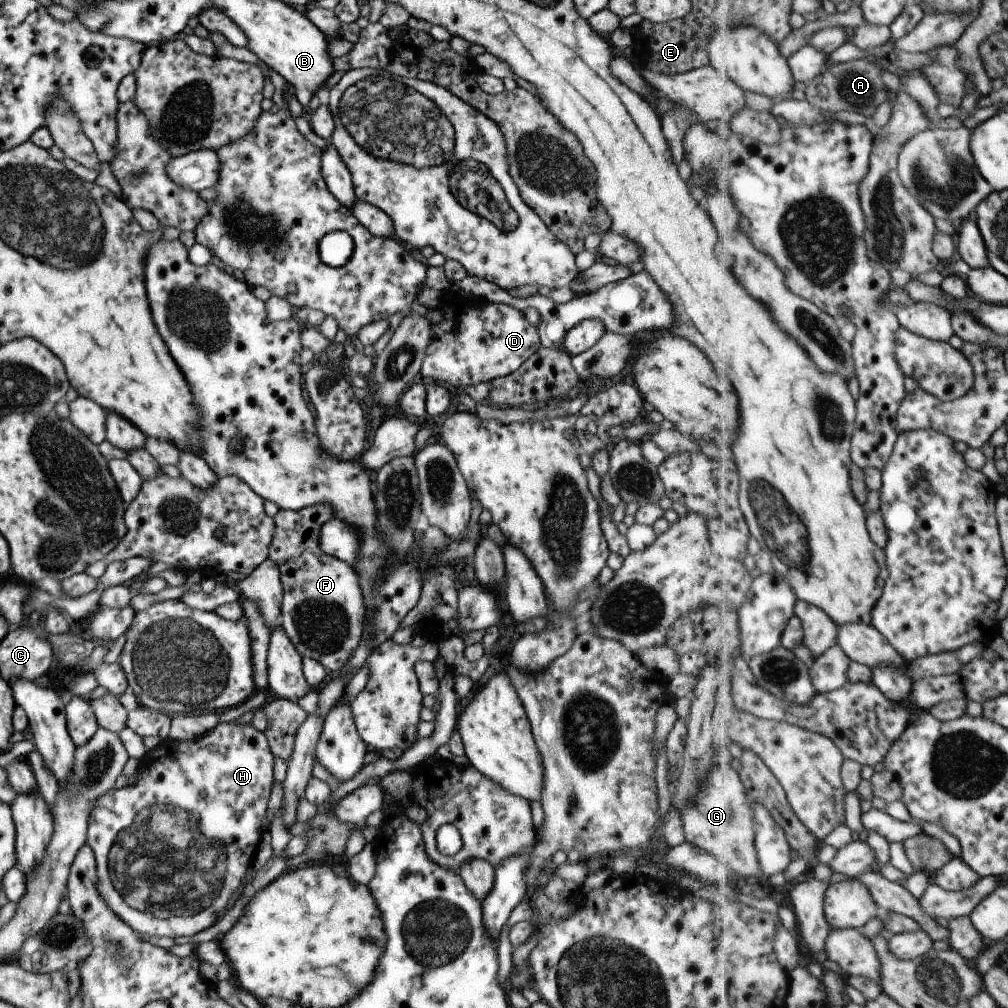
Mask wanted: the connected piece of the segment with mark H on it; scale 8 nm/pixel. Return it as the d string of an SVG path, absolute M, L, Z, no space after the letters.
M234 721L217 724L216 728L196 740L169 742L169 748L163 748L161 744L140 759L138 770L140 774L136 784L113 789L97 801L88 826L87 846L92 848L97 863L95 888L109 910L112 910L136 933L145 934L147 937L190 938L218 922L219 913L226 910L229 899L242 886L247 870L254 865L260 838L264 832L262 820L266 817L268 798L274 783L274 756L263 732L252 728L252 724L236 724Z

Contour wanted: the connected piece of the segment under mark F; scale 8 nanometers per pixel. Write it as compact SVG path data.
M326 502L302 507L300 510L279 509L273 516L275 532L268 550L268 558L278 567L283 584L280 614L282 630L302 656L320 661L328 675L342 670L348 664L348 659L354 654L362 638L364 621L364 596L360 590L356 570L347 562L324 554L318 542L320 530L331 518L332 508Z

